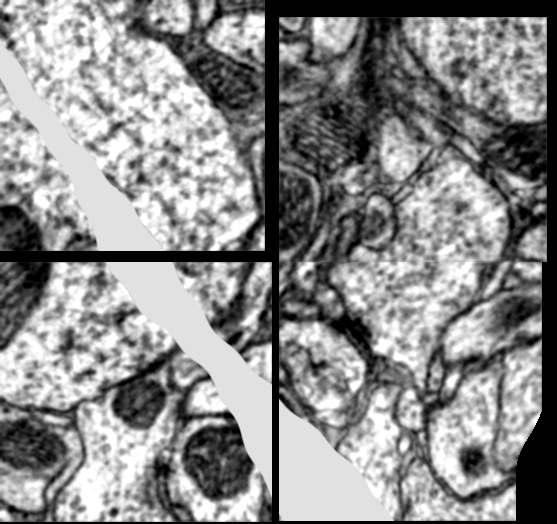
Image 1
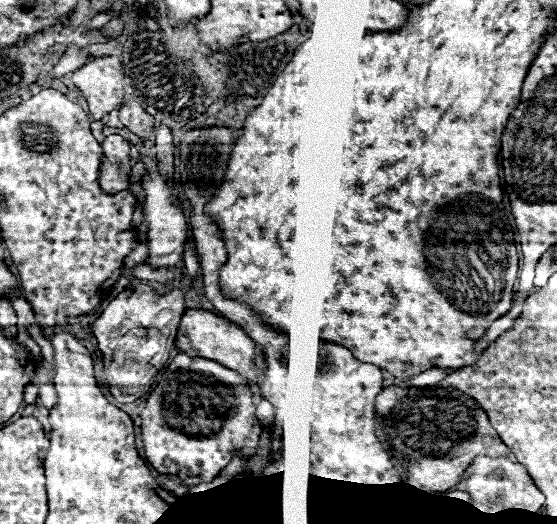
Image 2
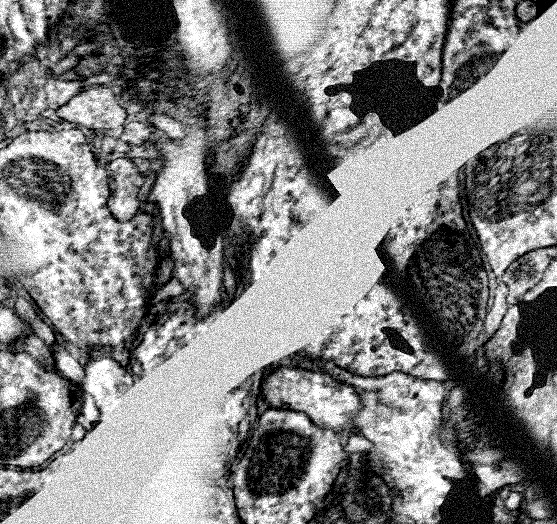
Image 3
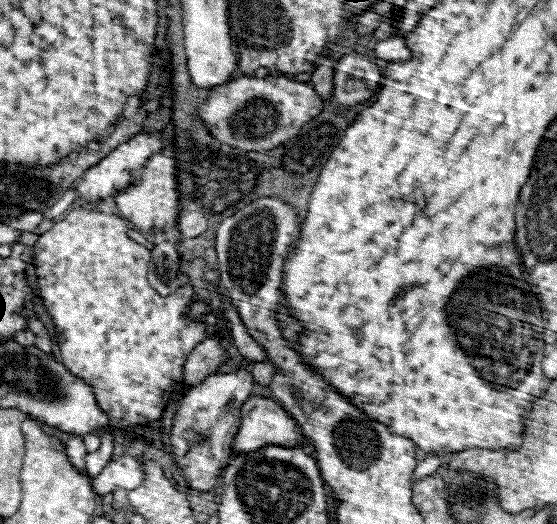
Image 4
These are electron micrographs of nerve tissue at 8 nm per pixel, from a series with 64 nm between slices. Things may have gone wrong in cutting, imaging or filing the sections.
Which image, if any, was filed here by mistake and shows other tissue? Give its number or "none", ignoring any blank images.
none

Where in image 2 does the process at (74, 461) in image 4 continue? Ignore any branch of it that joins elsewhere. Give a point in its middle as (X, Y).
(7, 319)

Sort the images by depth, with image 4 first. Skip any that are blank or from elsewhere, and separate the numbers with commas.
4, 1, 2, 3

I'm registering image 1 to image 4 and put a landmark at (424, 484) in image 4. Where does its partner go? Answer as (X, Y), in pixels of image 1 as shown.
(73, 440)

